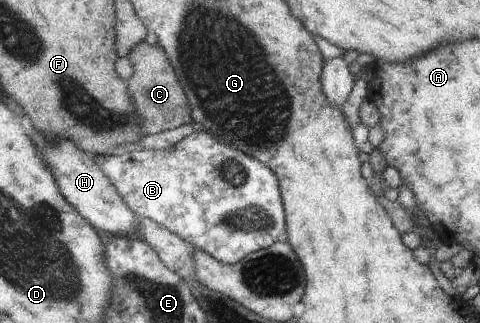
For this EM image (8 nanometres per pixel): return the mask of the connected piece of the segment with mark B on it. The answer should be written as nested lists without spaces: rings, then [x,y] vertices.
[[[207,130],[194,131],[163,150],[143,149],[131,153],[98,156],[95,161],[107,173],[137,213],[152,218],[175,232],[186,244],[207,252],[222,264],[236,264],[253,252],[270,248],[275,242],[288,243],[285,210],[276,174],[262,162],[240,152]]]

